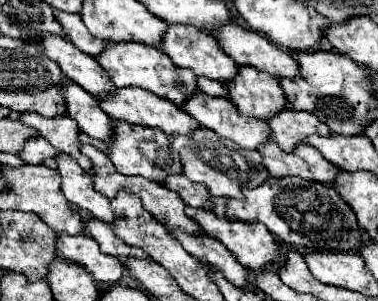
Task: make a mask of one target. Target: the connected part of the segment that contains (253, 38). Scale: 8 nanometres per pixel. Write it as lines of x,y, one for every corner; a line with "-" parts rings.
225,23
211,33
221,49
237,63
237,65
253,65
259,71
267,71
275,77
291,79
297,75
297,65
291,53
271,43
267,37
243,29
235,23

